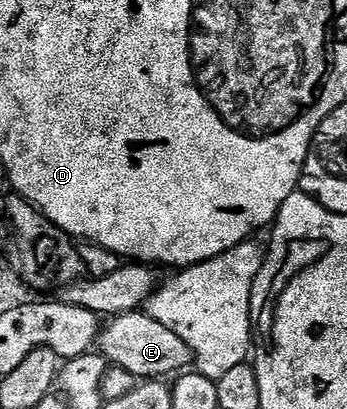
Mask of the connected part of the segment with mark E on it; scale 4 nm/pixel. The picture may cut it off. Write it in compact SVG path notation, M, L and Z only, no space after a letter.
M145 311L119 313L107 321L110 322L101 326L96 345L110 365L124 367L124 371L132 371L139 379L166 379L169 373L178 375L194 365L194 353L188 343Z

